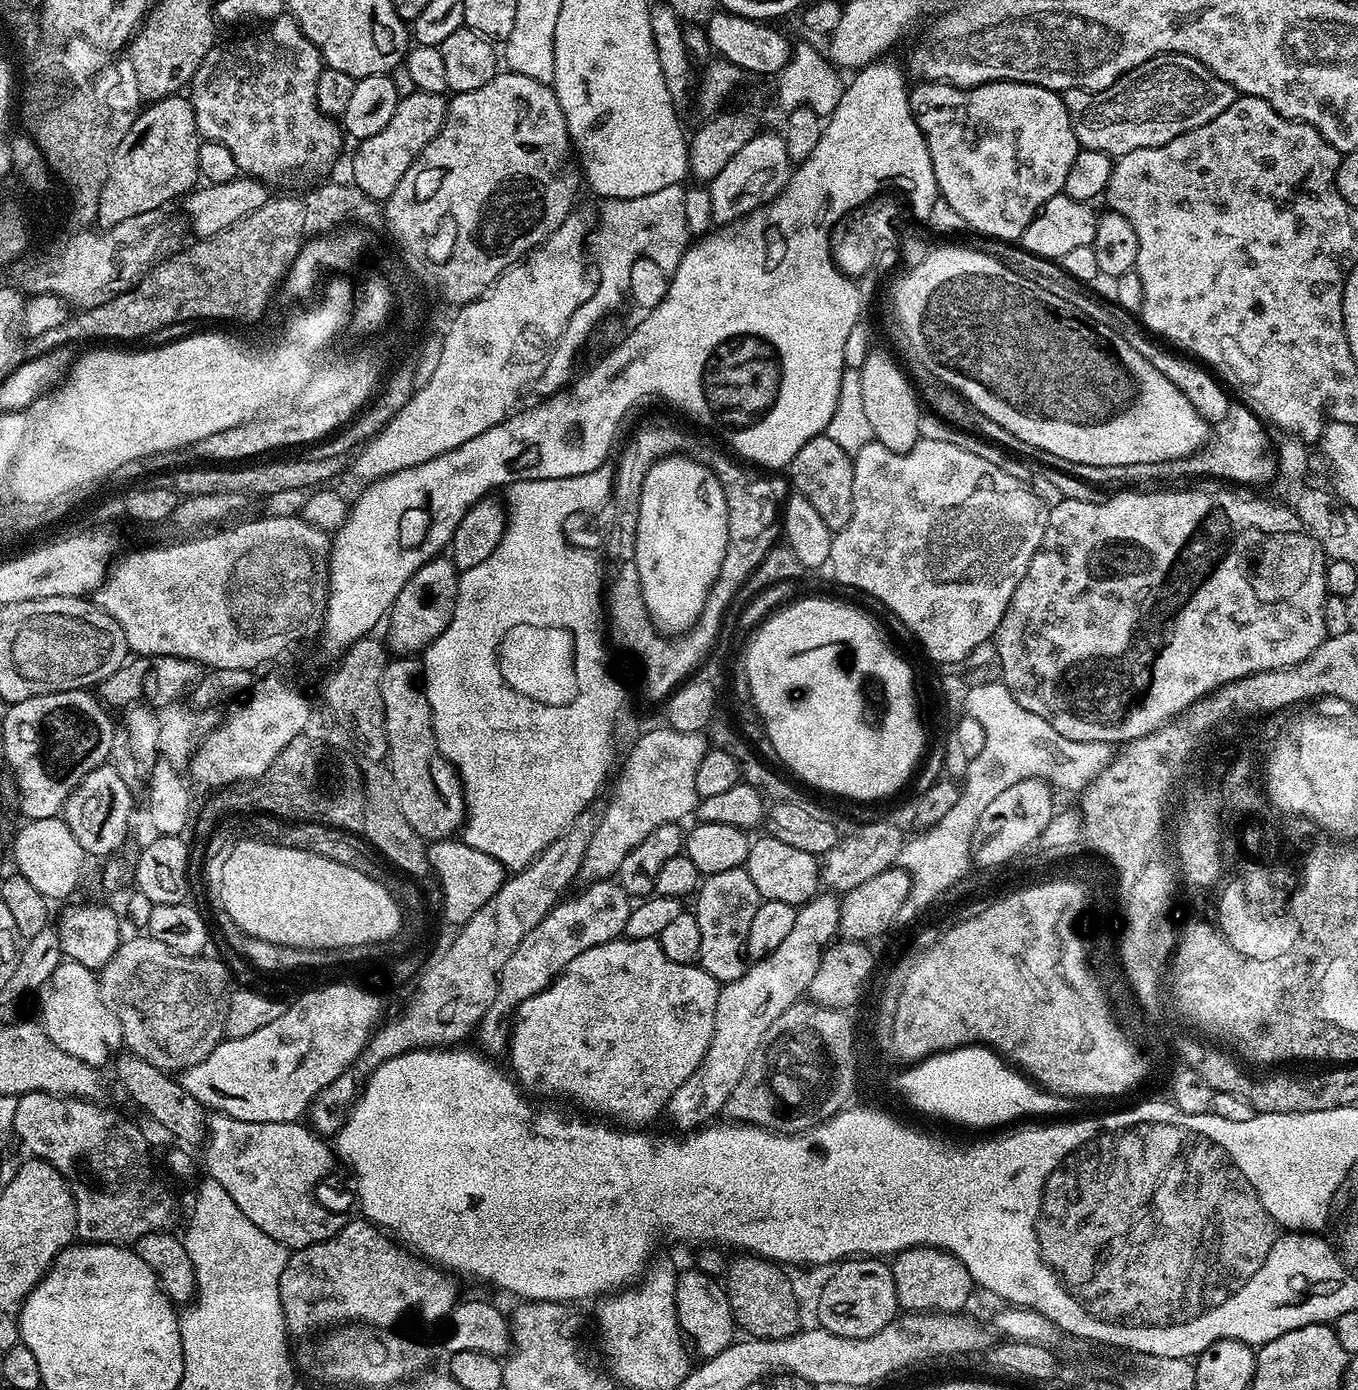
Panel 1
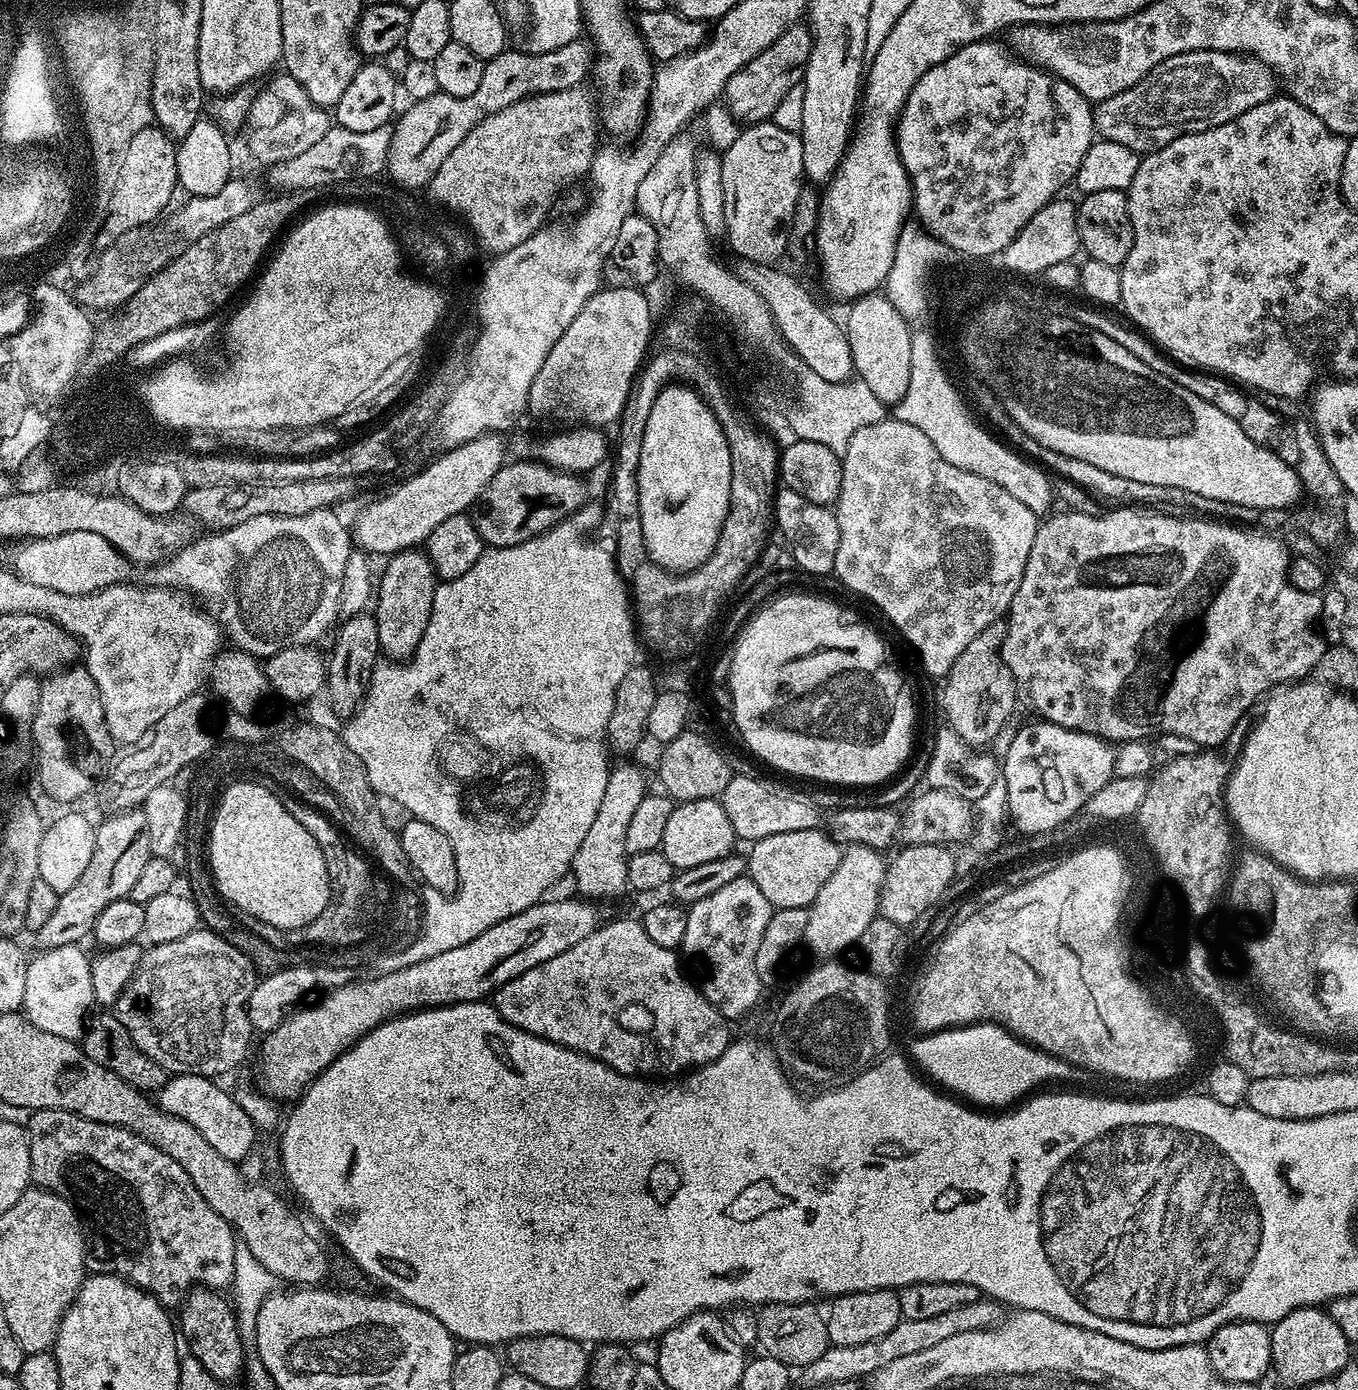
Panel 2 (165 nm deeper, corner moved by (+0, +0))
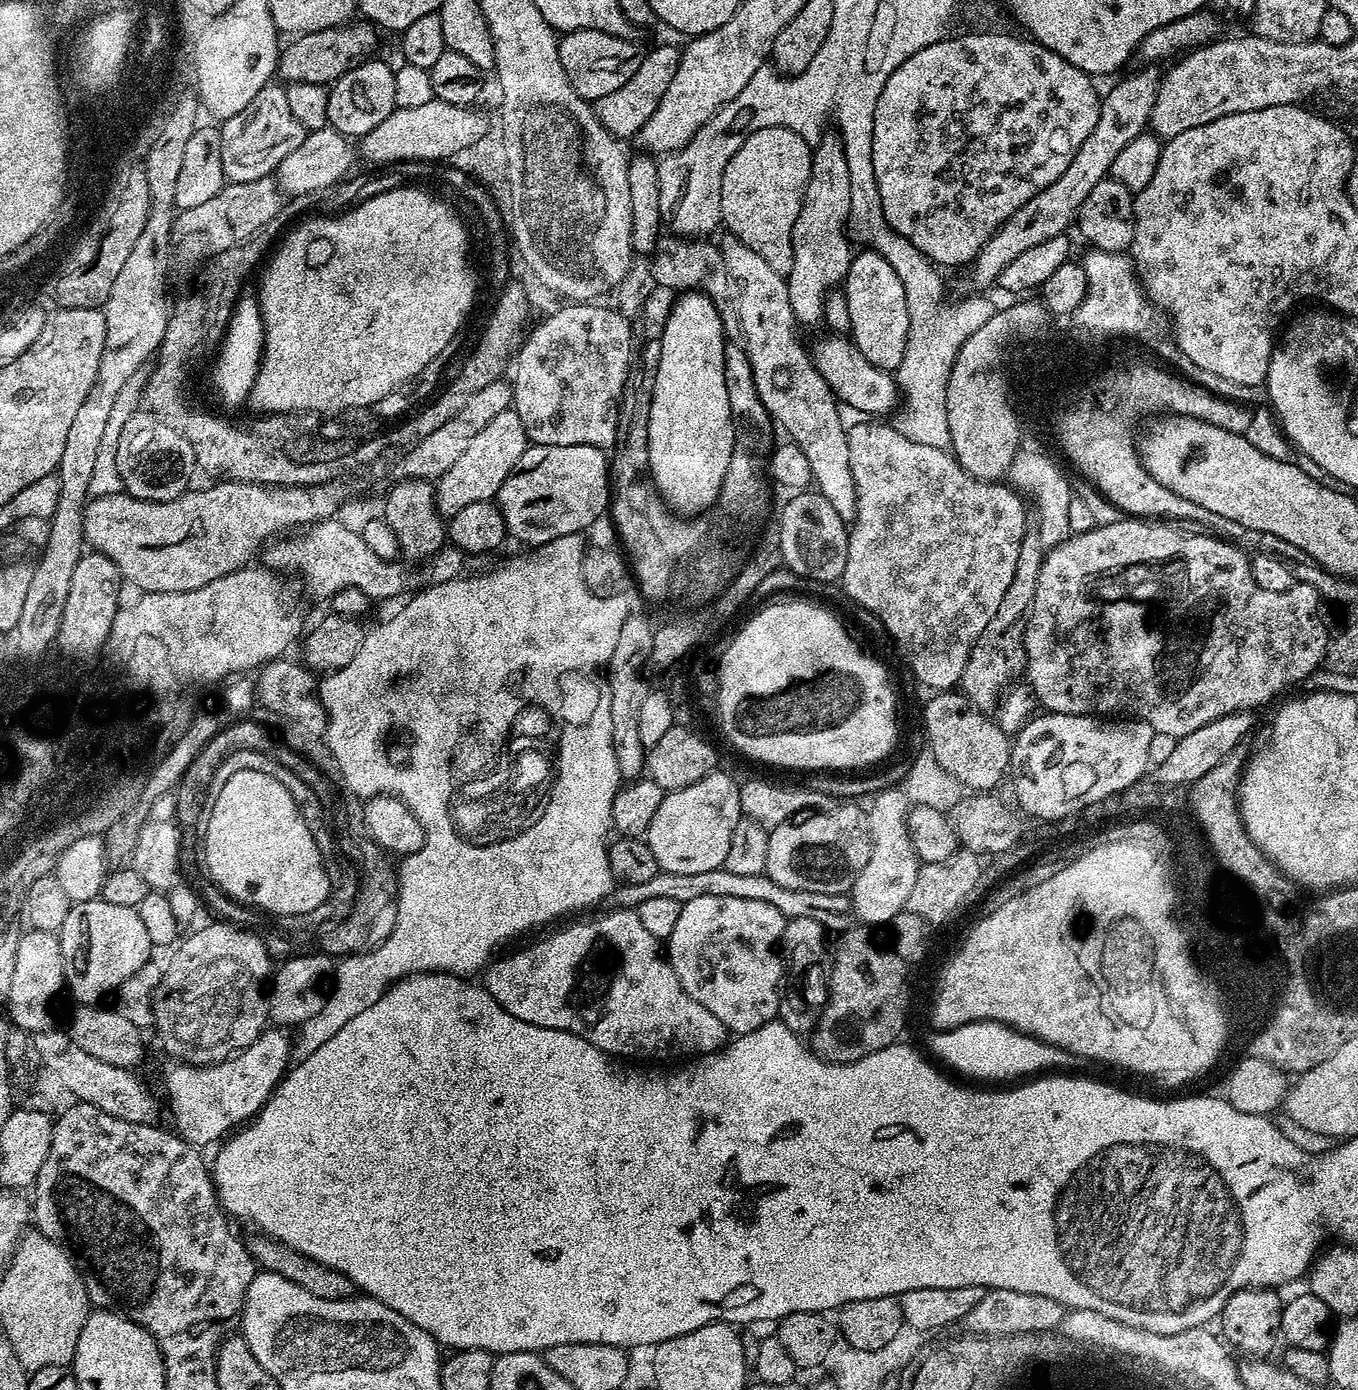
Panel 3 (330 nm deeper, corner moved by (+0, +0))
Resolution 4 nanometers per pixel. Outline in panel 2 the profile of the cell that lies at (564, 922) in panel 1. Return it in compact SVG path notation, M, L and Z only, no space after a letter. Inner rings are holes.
M632 764L616 765L608 773L606 794L602 794L602 806L598 806L598 814L594 814L594 823L586 830L586 838L582 838L582 846L578 846L578 854L572 859L570 876L576 879L576 888L581 897L616 896L627 889L626 866L628 851L626 850L627 827L631 816L638 810L642 798L648 794L643 772Z

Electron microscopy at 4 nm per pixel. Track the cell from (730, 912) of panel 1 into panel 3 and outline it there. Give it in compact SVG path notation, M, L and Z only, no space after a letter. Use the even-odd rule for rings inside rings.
M703 896L694 898L694 902L682 904L682 914L678 914L678 922L674 925L674 934L666 941L666 959L671 964L674 974L678 974L678 982L682 982L682 990L694 998L694 1002L702 1002L718 1022L728 1028L729 1033L743 1034L750 1030L758 1030L762 1026L773 1023L780 1011L780 979L786 973L786 964L778 947L784 933L786 917L770 902L753 902L751 898L714 898Z

